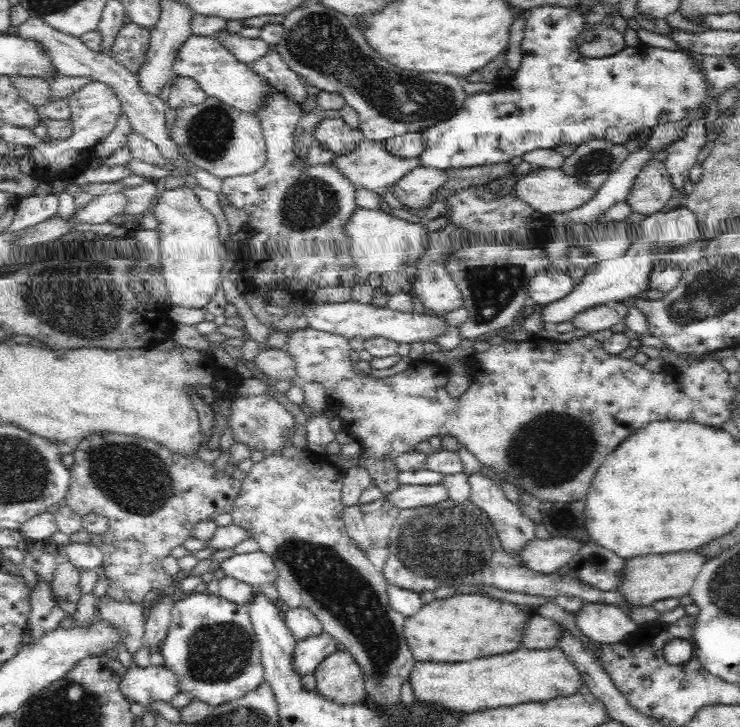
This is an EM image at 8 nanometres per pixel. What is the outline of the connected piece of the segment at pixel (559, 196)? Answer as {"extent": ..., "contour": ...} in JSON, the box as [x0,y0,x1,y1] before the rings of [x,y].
{"extent":[510,168,597,215],"contour":[[[541,168],[524,175],[520,179],[510,182],[512,193],[524,200],[537,212],[548,215],[565,214],[584,206],[596,196],[597,190],[586,187],[574,176],[568,176],[562,169]]]}

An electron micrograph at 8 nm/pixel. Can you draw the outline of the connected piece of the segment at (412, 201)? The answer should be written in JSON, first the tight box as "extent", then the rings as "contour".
{"extent":[389,165,448,213],"contour":[[[420,165],[410,170],[404,178],[400,178],[400,180],[398,180],[396,184],[392,184],[389,189],[390,192],[404,204],[406,211],[411,210],[413,213],[414,210],[420,210],[421,208],[426,208],[428,211],[428,206],[436,201],[436,192],[438,192],[438,188],[446,182],[446,178],[448,178],[448,174],[444,173],[443,170]]]}

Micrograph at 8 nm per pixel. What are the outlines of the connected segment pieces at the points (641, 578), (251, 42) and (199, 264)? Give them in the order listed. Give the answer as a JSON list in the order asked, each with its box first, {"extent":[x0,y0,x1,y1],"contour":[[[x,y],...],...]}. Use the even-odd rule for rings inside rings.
[{"extent":[616,552,708,607],"contour":[[[678,552],[670,555],[645,555],[628,560],[622,568],[622,584],[616,591],[622,593],[626,603],[634,607],[651,606],[653,602],[688,595],[694,578],[702,570],[704,562],[708,561],[707,556],[698,552]]]},{"extent":[216,30,268,66],"contour":[[[220,30],[216,35],[216,39],[222,41],[222,45],[232,53],[239,62],[251,66],[255,60],[262,58],[268,54],[268,45],[258,38],[244,38],[238,32],[232,34],[228,31]]]},{"extent":[152,185,223,309],"contour":[[[187,185],[172,190],[161,189],[152,213],[159,223],[156,231],[160,239],[161,271],[171,304],[204,309],[216,294],[221,281],[223,245],[218,237],[219,229],[214,216],[202,207]]]}]

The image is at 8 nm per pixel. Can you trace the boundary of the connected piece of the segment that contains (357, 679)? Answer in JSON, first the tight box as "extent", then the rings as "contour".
{"extent":[314,649,367,704],"contour":[[[338,649],[314,670],[319,696],[340,704],[363,703],[367,698],[360,666],[350,651]]]}

